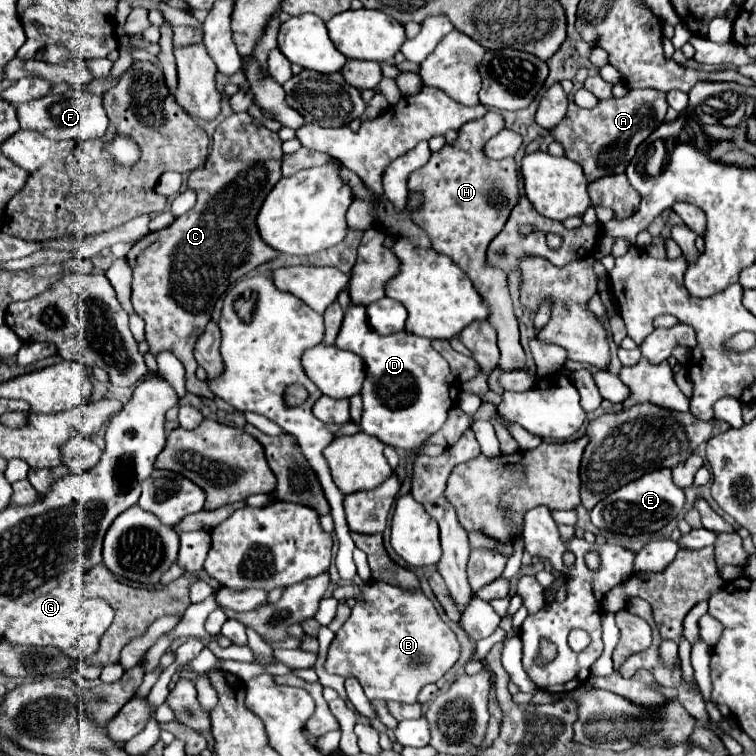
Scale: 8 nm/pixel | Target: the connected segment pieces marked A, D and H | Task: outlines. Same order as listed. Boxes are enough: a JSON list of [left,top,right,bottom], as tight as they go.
[[551,89,667,181],[335,305,459,451],[409,111,525,371]]

